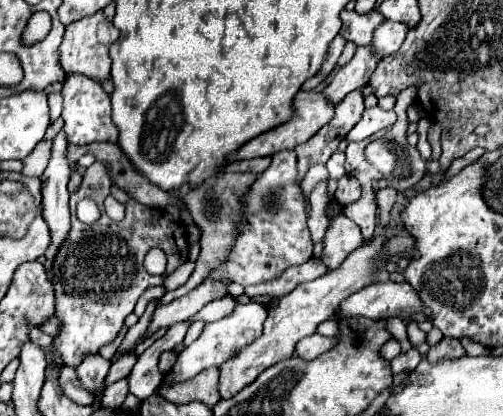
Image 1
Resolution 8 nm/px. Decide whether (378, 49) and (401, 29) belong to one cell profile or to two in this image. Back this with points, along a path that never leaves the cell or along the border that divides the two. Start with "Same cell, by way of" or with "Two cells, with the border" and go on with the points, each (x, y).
Same cell, by way of (391, 37)

